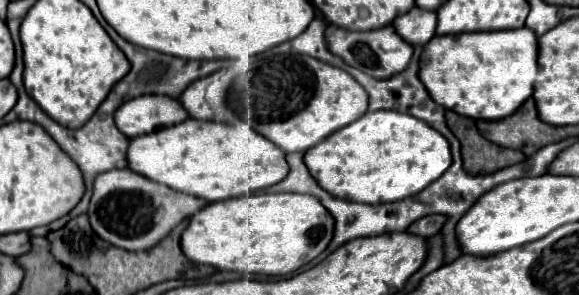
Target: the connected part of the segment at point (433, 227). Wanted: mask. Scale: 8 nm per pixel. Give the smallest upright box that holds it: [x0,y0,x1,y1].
[408,214,446,238]

